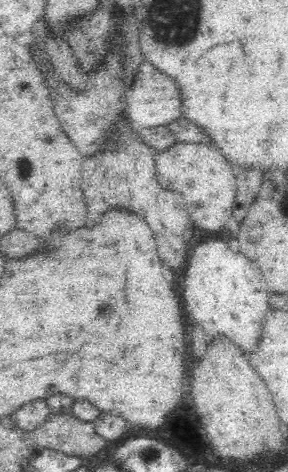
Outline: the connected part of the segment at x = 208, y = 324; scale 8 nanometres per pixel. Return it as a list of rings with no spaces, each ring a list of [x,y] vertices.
[[[208,237],[192,249],[184,271],[184,311],[192,323],[204,327],[206,341],[212,341],[216,335],[226,335],[238,345],[254,345],[268,311],[268,297],[270,293],[254,261],[232,253],[224,239]]]

